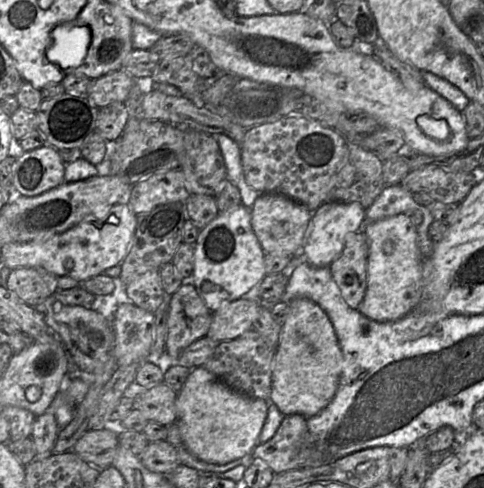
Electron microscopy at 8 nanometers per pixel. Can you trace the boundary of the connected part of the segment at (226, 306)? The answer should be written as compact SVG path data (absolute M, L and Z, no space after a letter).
M255 298L222 302L220 307L212 312L212 322L207 337L215 342L229 341L253 329L259 305L259 301Z

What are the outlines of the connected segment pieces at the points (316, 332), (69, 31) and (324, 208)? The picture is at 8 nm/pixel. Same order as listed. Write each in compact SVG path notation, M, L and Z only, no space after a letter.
M307 298L289 303L289 312L282 323L278 346L273 358L272 387L269 402L285 415L300 414L306 418L319 414L336 394L343 366L343 354L333 324L325 311Z
M63 23L50 32L50 38L46 57L65 70L82 63L91 42L91 31L87 26L75 27Z
M326 201L312 212L312 218L299 254L303 255L305 262L314 267L330 266L341 255L346 237L351 233L361 231L364 227L365 211L366 209L359 203Z

